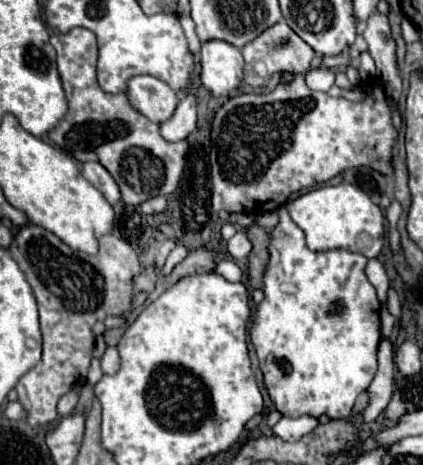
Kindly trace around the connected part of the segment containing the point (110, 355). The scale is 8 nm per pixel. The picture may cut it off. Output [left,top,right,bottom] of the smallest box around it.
[101,347,121,375]

